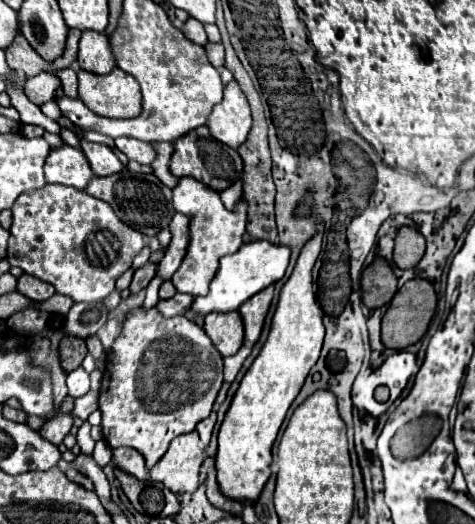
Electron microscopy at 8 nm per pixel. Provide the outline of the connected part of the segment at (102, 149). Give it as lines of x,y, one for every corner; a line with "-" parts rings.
80,142
82,152
86,154
94,176
110,176
124,170
124,164
118,160
118,156
104,144
92,144
92,142

